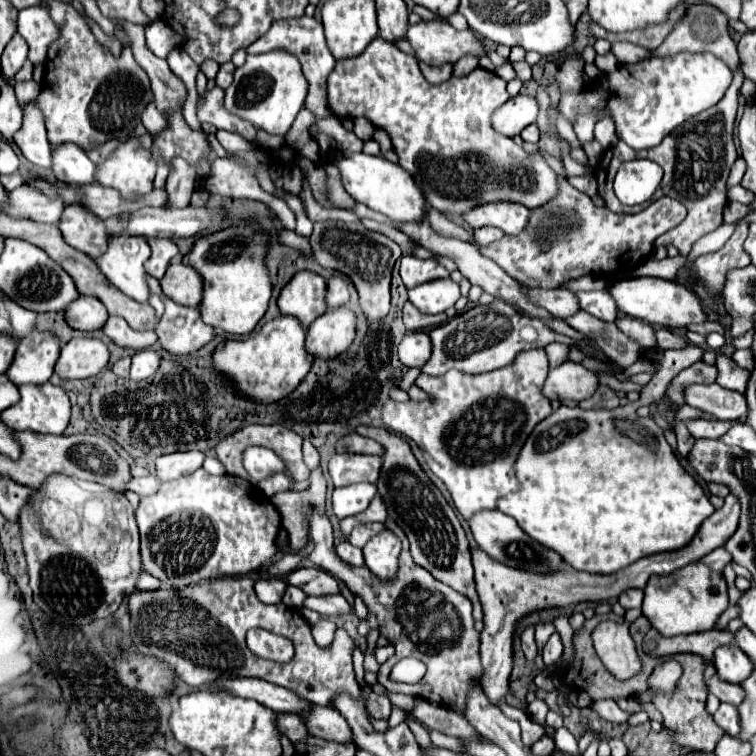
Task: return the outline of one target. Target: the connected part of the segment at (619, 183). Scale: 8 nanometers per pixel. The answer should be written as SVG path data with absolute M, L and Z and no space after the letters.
M633 159L621 165L615 177L615 195L625 205L641 205L659 187L663 169L655 161Z

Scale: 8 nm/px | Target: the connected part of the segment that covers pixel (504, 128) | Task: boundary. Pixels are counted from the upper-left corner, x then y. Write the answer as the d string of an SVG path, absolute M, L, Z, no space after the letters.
M529 95L511 97L505 105L495 109L493 113L493 129L505 137L519 135L527 125L535 123L537 117L537 99Z

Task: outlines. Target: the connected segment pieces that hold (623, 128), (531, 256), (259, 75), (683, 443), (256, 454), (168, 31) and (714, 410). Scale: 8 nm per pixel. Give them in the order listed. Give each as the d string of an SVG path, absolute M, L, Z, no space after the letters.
M677 53L673 57L651 57L635 65L619 65L617 71L603 75L595 85L579 93L563 93L559 111L573 123L577 113L597 109L599 117L609 115L615 121L617 137L633 149L655 147L675 127L689 117L717 105L733 79L731 69L715 55Z
M557 177L559 193L553 201L531 209L529 225L519 235L505 235L493 245L477 245L481 255L497 261L505 273L525 287L559 289L571 279L585 275L615 277L629 273L647 261L653 253L653 243L659 235L677 227L687 209L671 197L661 197L635 215L615 215L607 207L595 207L591 197L577 191L565 177Z
M281 49L247 55L245 65L235 71L233 83L225 89L225 109L261 131L271 135L285 135L295 121L307 97L307 81L301 73L301 63Z
M679 421L679 423L675 425L675 435L677 435L677 449L679 449L679 453L685 457L685 455L689 453L689 449L693 447L693 435L689 433L685 421Z
M249 447L249 449L245 449L243 465L249 473L251 483L259 483L259 481L263 481L263 479L267 479L275 473L289 475L289 469L285 467L283 459L267 447Z
M157 19L145 29L145 39L149 45L149 51L155 53L161 59L167 59L167 55L181 45L181 37L163 21Z
M717 383L711 385L685 385L685 403L711 413L713 417L727 421L727 419L741 419L747 415L745 397L737 391L723 389Z

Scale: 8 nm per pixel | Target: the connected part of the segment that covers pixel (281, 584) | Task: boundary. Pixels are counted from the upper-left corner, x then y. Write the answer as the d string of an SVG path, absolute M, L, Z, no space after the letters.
M273 577L273 579L259 579L255 583L255 591L257 591L257 597L263 601L263 603L281 603L281 597L287 589L287 581L285 579L279 579L279 577Z

